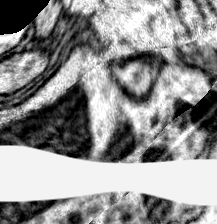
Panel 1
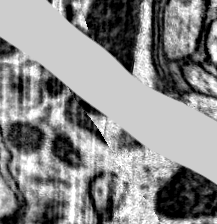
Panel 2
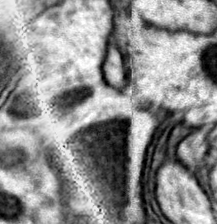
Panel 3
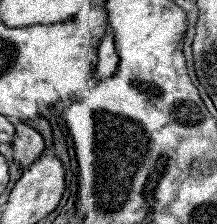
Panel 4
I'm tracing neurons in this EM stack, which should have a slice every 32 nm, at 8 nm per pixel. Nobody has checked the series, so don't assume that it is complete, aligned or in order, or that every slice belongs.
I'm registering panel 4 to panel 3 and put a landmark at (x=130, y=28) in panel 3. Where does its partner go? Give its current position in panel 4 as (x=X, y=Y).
(x=90, y=20)

